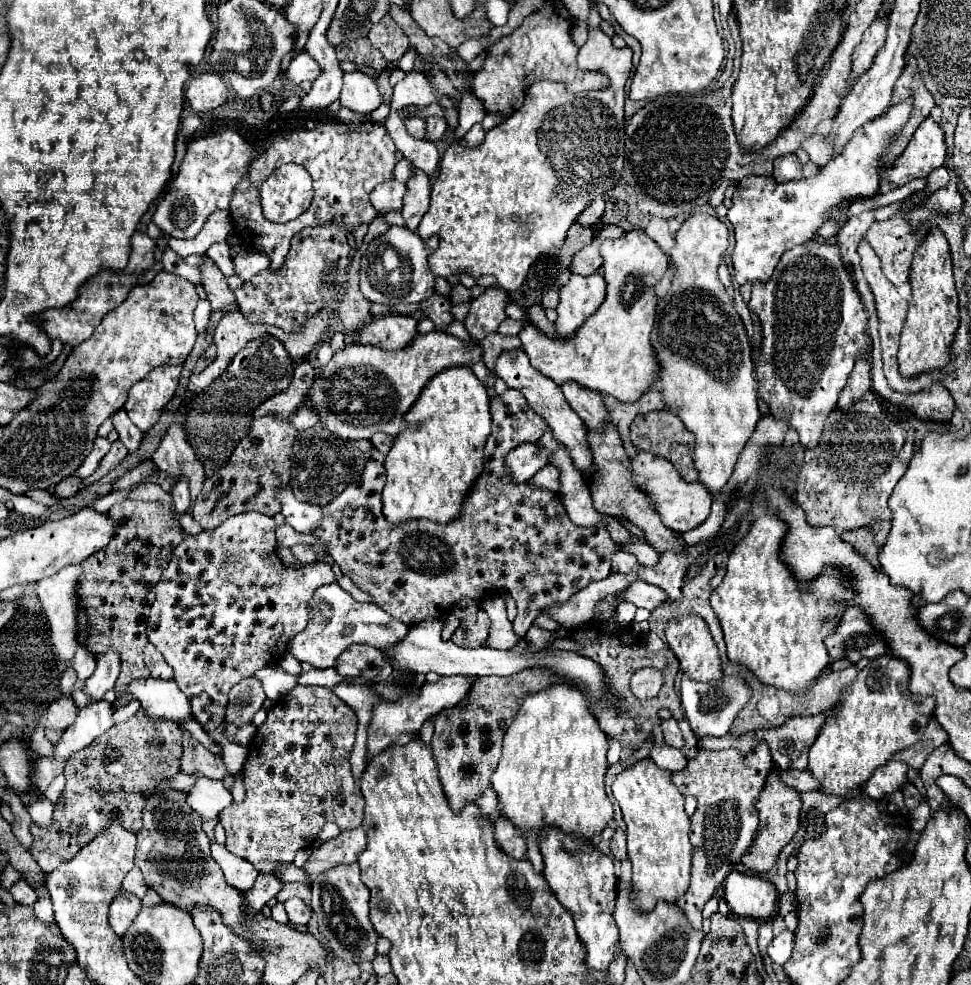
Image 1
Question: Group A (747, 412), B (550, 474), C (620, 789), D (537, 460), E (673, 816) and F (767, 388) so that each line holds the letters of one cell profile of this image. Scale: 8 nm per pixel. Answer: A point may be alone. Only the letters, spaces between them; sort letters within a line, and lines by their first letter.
A
B
C E
D
F

